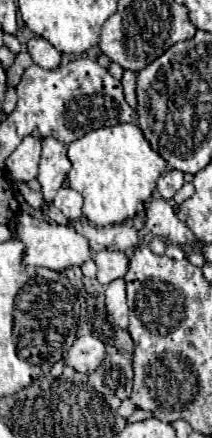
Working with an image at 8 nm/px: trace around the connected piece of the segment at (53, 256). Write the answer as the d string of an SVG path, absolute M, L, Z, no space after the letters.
M22 213L16 219L16 237L20 241L24 241L24 245L26 245L26 253L24 253L26 265L34 265L34 267L40 265L40 267L48 267L52 271L62 271L66 267L80 267L82 263L92 259L92 249L90 249L88 239L70 225L48 223L48 221Z

